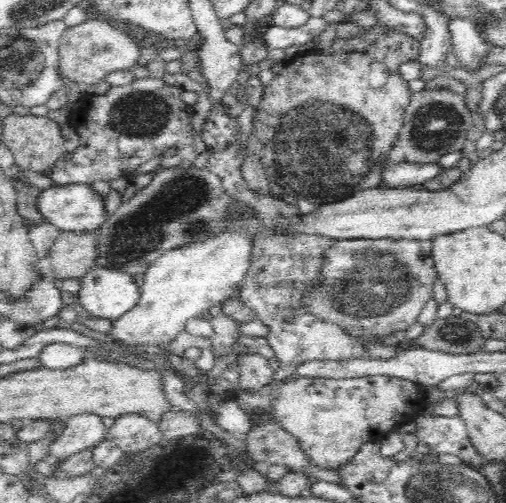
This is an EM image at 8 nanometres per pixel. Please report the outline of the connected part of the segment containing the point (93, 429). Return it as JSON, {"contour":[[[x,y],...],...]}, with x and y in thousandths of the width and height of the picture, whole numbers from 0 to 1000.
{"contour":[[[184,821],[140,825],[134,833],[134,849],[125,863],[101,887],[101,907],[117,911],[128,903],[148,903],[184,887],[213,863],[204,827]]]}

